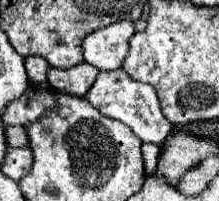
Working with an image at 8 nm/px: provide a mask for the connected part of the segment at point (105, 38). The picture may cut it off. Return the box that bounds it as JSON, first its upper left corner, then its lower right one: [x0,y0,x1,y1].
[81,20,135,70]

